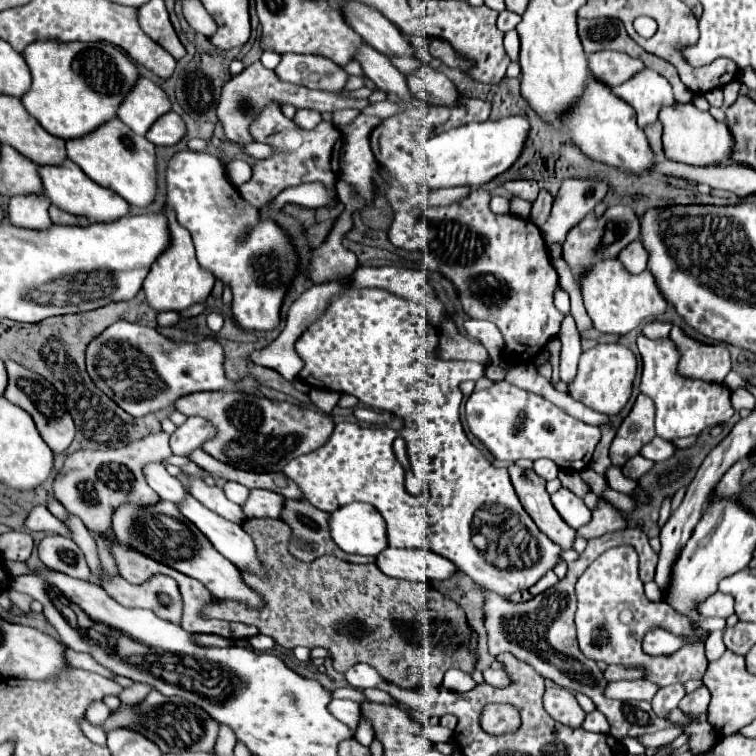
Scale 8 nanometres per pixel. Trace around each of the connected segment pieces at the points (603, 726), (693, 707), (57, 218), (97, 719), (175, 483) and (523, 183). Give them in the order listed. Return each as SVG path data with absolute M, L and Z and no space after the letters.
M598 710L587 714L582 727L587 731L595 733L608 734L610 730L610 725L606 717Z
M701 685L697 691L685 695L679 703L679 709L691 713L691 715L697 715L697 713L705 713L707 711L707 705L709 705L709 699L711 699L711 693L709 689L705 689L705 685Z
M55 205L49 207L49 215L51 215L51 221L55 225L77 225L77 227L87 227L89 221L85 217L75 217L71 213L65 213L61 209L57 209Z
M93 703L87 709L87 721L93 727L101 727L101 721L105 721L105 717L109 717L109 709L105 707L105 703Z
M159 463L147 465L143 469L143 473L145 473L145 479L151 485L151 489L157 491L157 495L161 499L165 499L165 501L171 501L175 505L181 505L181 501L185 501L185 497L189 495L187 487L177 477L171 477L167 473L165 465L159 465Z
M515 179L515 181L505 181L501 187L505 187L511 195L527 199L527 201L535 201L539 187L535 179Z

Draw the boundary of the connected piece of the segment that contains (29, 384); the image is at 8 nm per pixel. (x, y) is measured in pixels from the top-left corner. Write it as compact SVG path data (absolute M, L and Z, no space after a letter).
M7 361L5 367L7 367L7 373L9 373L9 385L7 385L5 397L11 403L25 409L27 413L31 413L31 417L33 417L33 421L37 425L37 431L47 441L47 445L51 447L53 453L63 453L71 445L71 441L75 437L75 423L73 423L73 419L71 419L71 415L67 411L63 395L57 393L57 389L45 377L21 367L19 363Z

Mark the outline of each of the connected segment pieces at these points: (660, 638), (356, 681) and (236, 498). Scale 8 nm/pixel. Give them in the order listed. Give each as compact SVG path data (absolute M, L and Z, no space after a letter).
M653 629L643 639L643 651L649 655L669 655L677 651L683 645L683 641L663 629Z
M357 663L351 669L345 671L345 679L349 681L351 687L355 689L365 689L365 687L379 687L383 683L383 677L379 675L377 669L373 669L367 663Z
M225 483L223 491L225 491L225 495L227 495L233 503L237 503L237 505L243 505L243 503L249 499L249 489L243 487L241 483Z

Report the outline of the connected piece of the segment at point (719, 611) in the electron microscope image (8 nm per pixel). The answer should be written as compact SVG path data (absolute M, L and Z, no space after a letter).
M711 593L705 601L701 601L701 615L709 615L709 617L723 617L727 619L729 615L733 615L733 597L729 597L727 593Z

